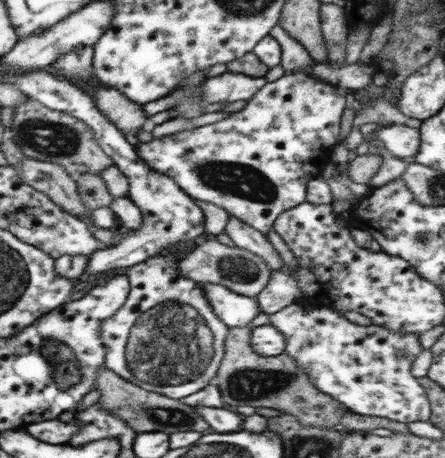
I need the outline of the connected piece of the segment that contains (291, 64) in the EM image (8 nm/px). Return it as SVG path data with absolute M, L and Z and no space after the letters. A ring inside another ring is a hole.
M277 25L271 29L270 37L273 37L281 46L282 59L280 65L286 74L301 72L301 70L313 66L314 60L309 56L306 49L293 37L290 37L281 26Z

